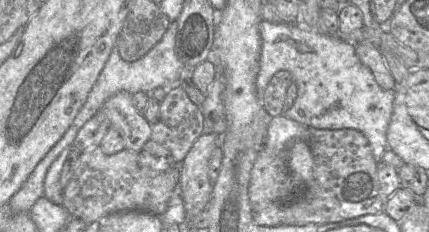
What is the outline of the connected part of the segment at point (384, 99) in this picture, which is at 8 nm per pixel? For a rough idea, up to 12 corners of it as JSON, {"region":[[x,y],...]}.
{"region":[[262,20],[259,95],[291,72],[282,115],[356,129],[375,160],[389,148],[395,90],[355,44]]}

